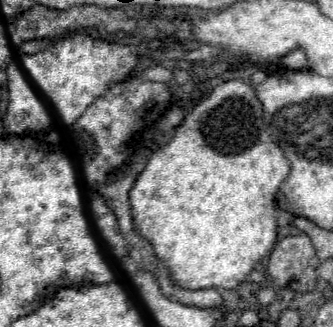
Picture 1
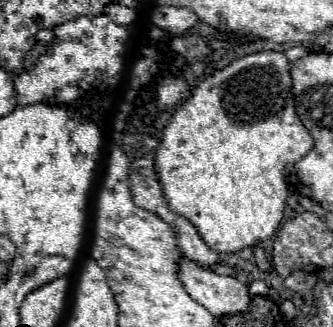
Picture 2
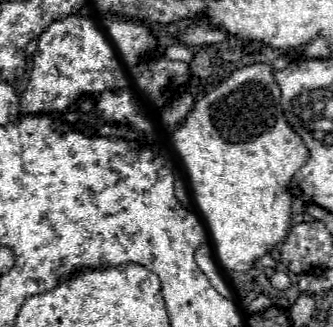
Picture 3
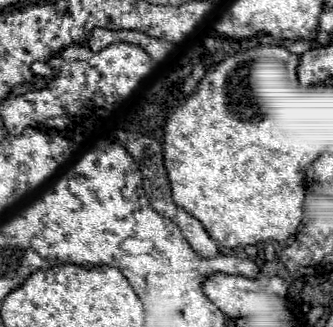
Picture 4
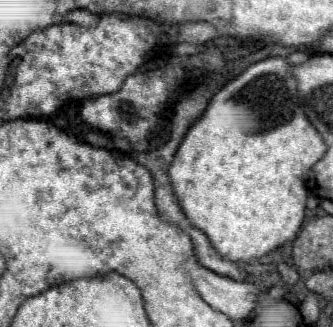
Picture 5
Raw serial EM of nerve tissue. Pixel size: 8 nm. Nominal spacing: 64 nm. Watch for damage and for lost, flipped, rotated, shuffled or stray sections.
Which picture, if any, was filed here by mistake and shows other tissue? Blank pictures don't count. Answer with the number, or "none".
none

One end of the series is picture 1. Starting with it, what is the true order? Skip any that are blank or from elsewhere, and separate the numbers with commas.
1, 3, 5, 2, 4

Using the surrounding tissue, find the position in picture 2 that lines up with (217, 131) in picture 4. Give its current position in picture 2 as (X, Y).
(211, 133)

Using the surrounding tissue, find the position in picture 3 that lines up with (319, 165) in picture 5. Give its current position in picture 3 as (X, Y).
(303, 171)

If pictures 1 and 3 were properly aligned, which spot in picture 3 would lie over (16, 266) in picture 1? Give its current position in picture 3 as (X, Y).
(33, 243)

